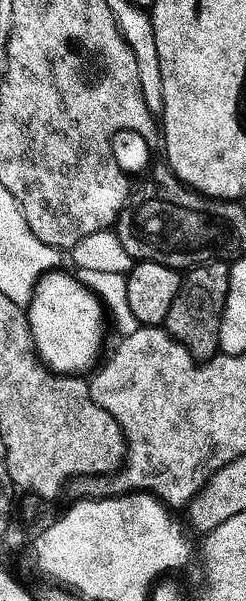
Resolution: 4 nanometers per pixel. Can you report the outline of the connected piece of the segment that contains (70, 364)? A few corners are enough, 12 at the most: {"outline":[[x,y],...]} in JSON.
{"outline":[[63,273],[27,308],[39,360],[77,376],[98,363],[98,298]]}

